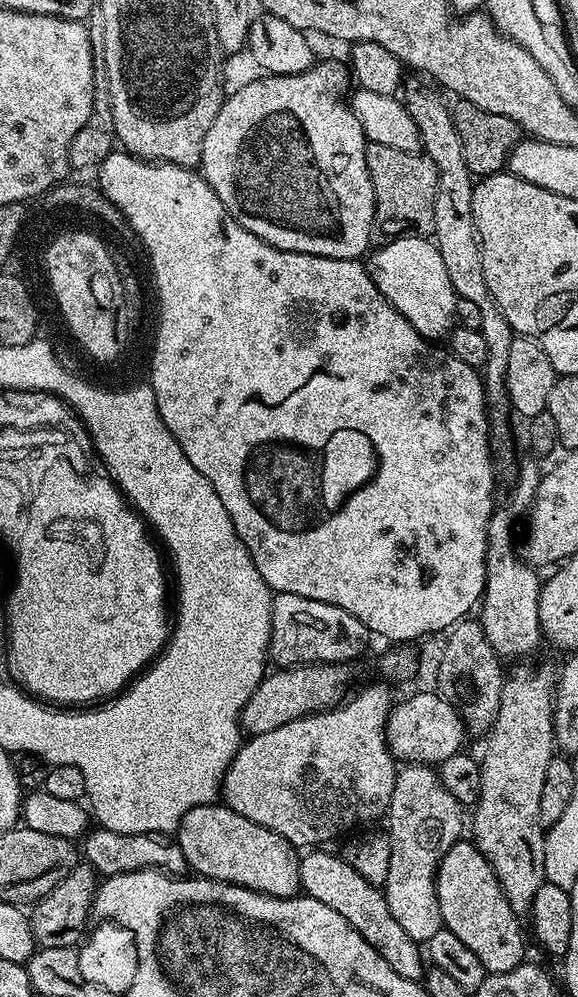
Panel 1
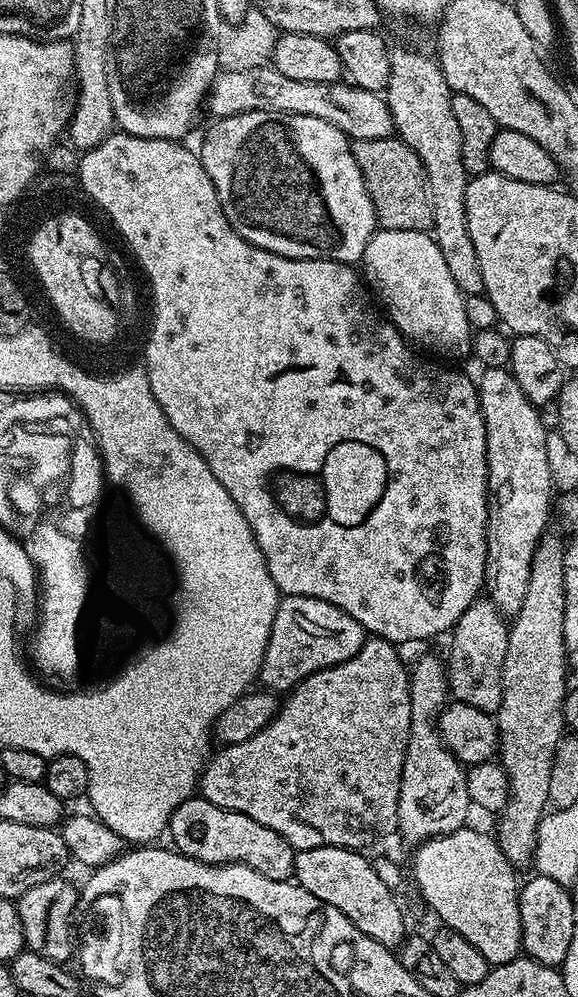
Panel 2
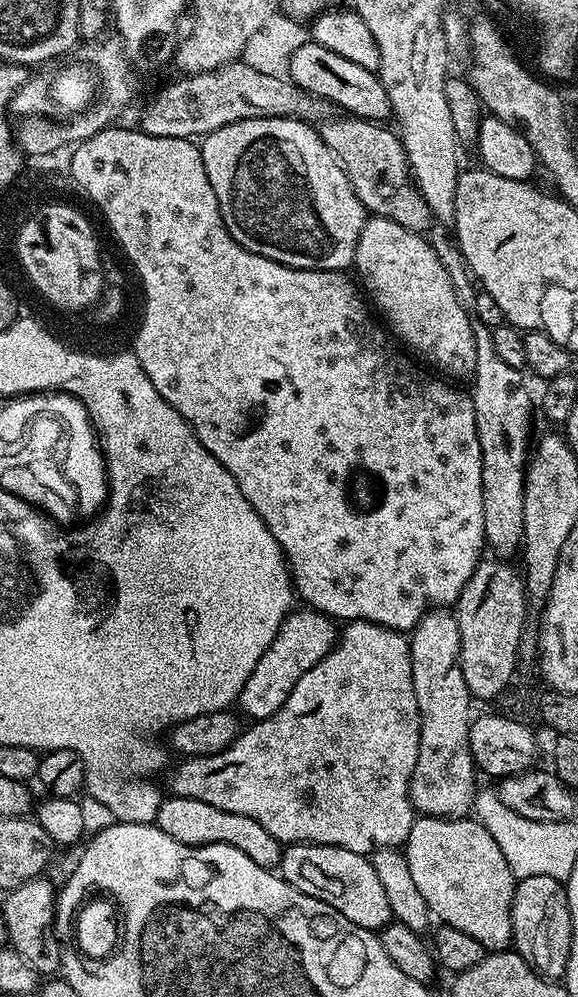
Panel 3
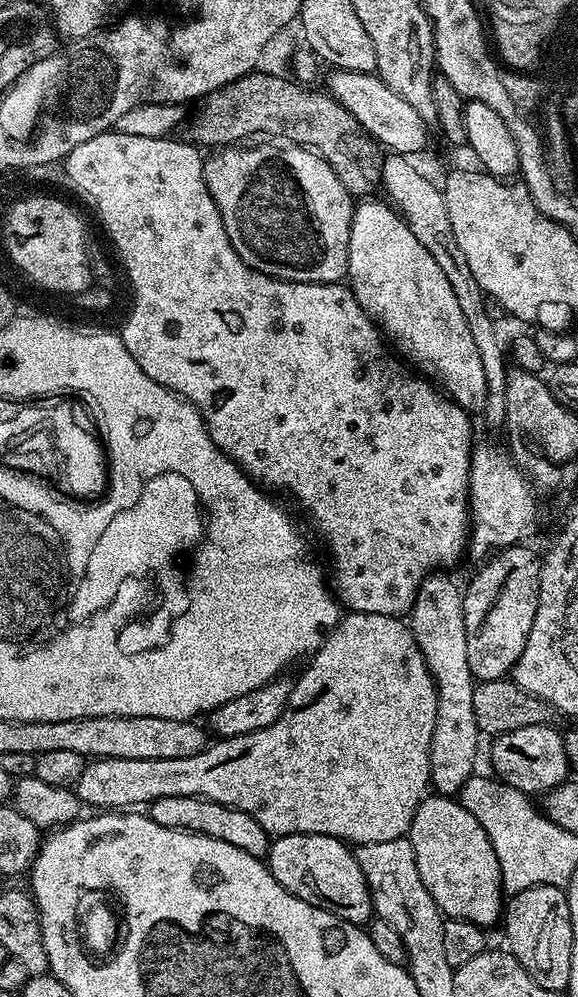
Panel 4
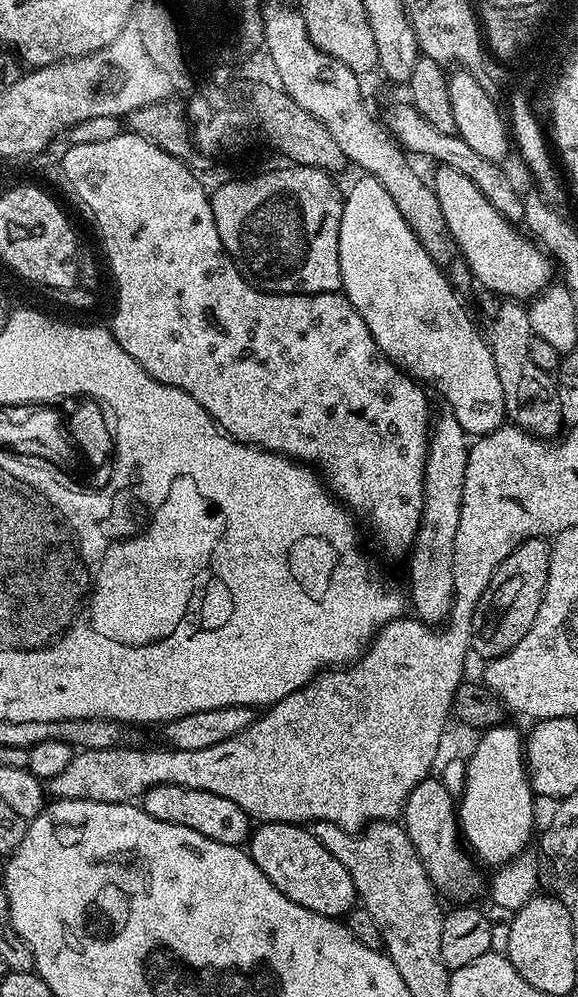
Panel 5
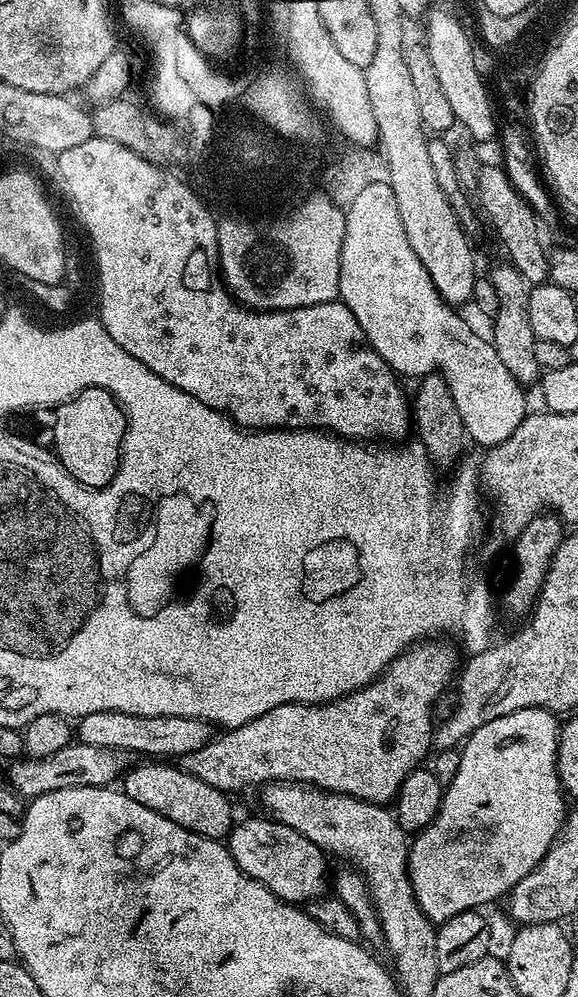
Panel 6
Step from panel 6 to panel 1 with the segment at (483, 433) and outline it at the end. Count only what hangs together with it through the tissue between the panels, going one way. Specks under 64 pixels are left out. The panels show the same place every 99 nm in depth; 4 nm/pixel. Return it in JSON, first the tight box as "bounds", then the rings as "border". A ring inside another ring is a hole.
{"bounds":[366,234,457,342],"border":[[[405,234],[389,239],[376,253],[373,251],[367,257],[366,267],[374,286],[378,286],[390,306],[394,306],[394,310],[398,310],[398,314],[402,314],[402,318],[406,318],[406,322],[418,330],[418,334],[427,340],[440,342],[457,323],[457,295],[454,286],[450,286],[450,274],[446,274],[442,254],[438,254],[431,239],[423,238],[420,234]]]}

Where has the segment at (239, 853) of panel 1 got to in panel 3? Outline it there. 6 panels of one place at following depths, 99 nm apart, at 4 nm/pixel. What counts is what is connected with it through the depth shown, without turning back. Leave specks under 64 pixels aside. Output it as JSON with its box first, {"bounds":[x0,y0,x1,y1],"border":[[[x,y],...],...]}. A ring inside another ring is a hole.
{"bounds":[154,794,284,870],"border":[[[175,794],[161,799],[160,809],[154,821],[156,827],[163,830],[166,834],[170,834],[170,838],[174,838],[174,842],[182,842],[183,844],[229,844],[238,850],[242,850],[242,854],[246,854],[246,858],[252,859],[258,866],[269,870],[279,869],[280,860],[284,856],[284,848],[280,840],[274,838],[274,834],[270,834],[270,830],[266,830],[258,822],[254,822],[254,818],[246,818],[246,814],[234,814],[226,810],[218,810],[218,806],[210,806],[206,802],[198,802],[194,798],[182,798]]]}

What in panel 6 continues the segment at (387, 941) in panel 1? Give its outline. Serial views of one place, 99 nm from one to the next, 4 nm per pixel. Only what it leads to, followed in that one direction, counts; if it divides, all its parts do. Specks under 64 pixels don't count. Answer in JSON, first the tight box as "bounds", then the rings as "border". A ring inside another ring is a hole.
{"bounds":[226,814,330,906],"border":[[[260,814],[242,821],[241,824],[239,821],[228,833],[226,847],[240,871],[262,882],[262,886],[270,889],[277,900],[285,900],[287,904],[300,906],[329,891],[330,872],[328,876],[324,851],[314,846],[310,838],[302,838],[298,830],[290,830],[290,826],[282,826],[282,822],[267,819]]]}

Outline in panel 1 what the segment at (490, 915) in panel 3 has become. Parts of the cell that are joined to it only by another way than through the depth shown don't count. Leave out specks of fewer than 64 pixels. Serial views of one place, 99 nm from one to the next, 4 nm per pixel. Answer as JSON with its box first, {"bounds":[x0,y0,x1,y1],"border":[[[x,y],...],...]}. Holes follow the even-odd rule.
{"bounds":[436,838,524,974],"border":[[[461,838],[440,859],[440,868],[436,871],[436,893],[443,927],[448,928],[465,946],[474,950],[474,955],[482,961],[485,973],[506,974],[510,970],[521,967],[524,960],[524,936],[520,933],[521,917],[506,902],[506,894],[490,866],[490,862],[481,854],[471,839]]]}

